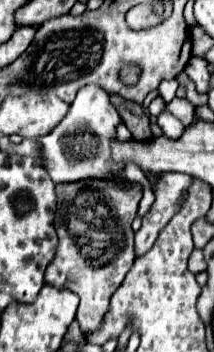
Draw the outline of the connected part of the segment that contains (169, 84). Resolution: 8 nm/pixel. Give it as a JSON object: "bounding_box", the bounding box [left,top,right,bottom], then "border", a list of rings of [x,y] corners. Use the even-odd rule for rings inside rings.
{"bounding_box":[158,79,179,104],"border":[[[175,79],[164,80],[158,87],[159,95],[164,99],[165,103],[168,104],[176,95],[176,91],[179,87],[178,82]]]}

